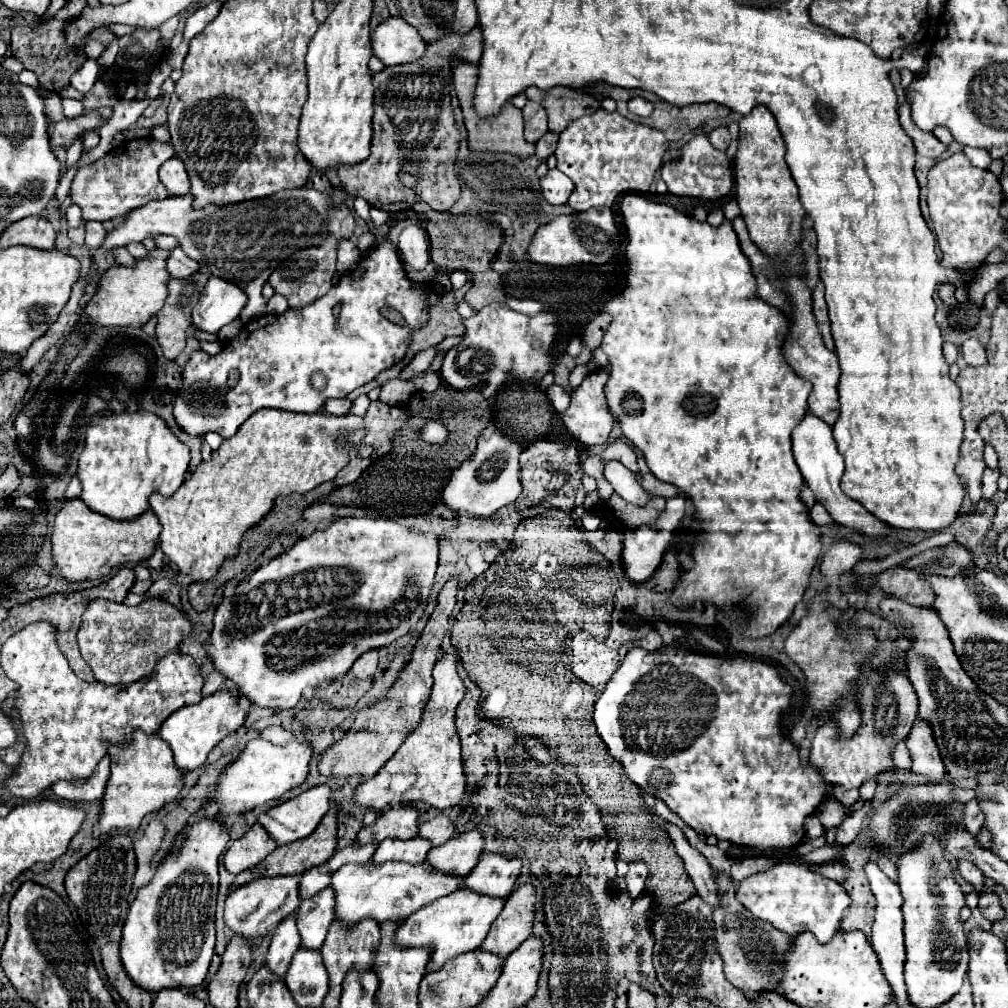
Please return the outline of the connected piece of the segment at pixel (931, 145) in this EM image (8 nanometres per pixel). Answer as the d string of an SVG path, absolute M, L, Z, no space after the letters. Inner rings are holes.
M904 102L904 106L900 108L900 124L902 124L902 128L906 130L906 134L914 140L914 148L916 148L918 154L928 156L928 158L940 158L940 156L944 154L946 146L944 146L934 134L920 130L920 128L912 122L912 118L910 118L910 106L908 106L906 102Z

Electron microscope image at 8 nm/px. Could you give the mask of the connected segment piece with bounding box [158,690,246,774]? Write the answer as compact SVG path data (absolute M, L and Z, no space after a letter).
M218 690L210 696L206 696L196 706L184 706L182 710L176 710L160 726L158 736L168 742L168 746L174 752L174 762L176 762L178 770L184 774L184 772L190 772L190 770L196 770L198 766L202 766L206 762L210 750L220 740L224 740L226 736L236 732L244 724L244 718L246 718L246 712L238 706L238 702L232 698L232 694L228 690Z

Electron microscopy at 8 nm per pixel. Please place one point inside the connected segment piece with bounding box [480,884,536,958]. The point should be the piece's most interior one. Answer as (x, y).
(514, 925)

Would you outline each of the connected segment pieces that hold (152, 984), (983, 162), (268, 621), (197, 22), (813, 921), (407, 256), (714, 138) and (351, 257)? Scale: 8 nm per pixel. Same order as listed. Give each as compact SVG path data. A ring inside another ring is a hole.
M200 818L194 822L194 826L190 826L190 834L186 834L186 846L182 846L182 850L178 850L178 854L174 854L174 858L164 858L162 864L158 866L154 878L150 880L148 886L144 886L136 900L132 902L130 910L128 910L128 918L124 922L124 930L122 930L122 940L120 940L120 960L122 966L126 970L126 974L134 980L136 986L144 988L150 994L156 994L164 988L192 988L192 986L200 986L208 974L210 968L210 960L214 954L214 910L216 910L216 896L218 896L218 858L220 854L226 850L228 846L228 832L222 830L222 826L218 826L218 822L210 822L210 818Z
M964 146L962 148L964 154L968 156L968 160L978 166L978 168L988 168L990 162L992 162L992 156L988 150L982 150L982 148L970 148L970 146Z
M338 518L334 524L322 528L322 530L314 530L310 536L300 538L290 550L286 550L284 554L276 556L274 560L270 560L266 566L260 566L248 580L242 580L236 588L234 588L234 596L232 598L224 598L216 612L214 612L214 628L208 636L208 640L204 642L204 650L208 652L208 656L212 658L214 670L220 672L226 680L232 680L236 684L236 688L252 702L258 704L262 708L294 708L300 698L302 692L306 688L318 688L320 684L332 684L340 678L344 678L344 674L352 668L352 664L356 662L358 656L362 656L364 652L372 650L372 648L382 648L392 644L394 640L398 640L400 636L404 636L422 616L424 616L424 608L426 608L426 598L430 592L430 586L434 582L434 574L436 574L436 564L438 564L438 536L436 534L424 534L424 532L410 532L404 526L398 526L392 520L370 520L370 518Z
M212 2L200 10L196 10L188 20L186 20L186 28L184 28L184 42L190 42L196 34L200 34L204 30L204 26L216 18L220 10L220 2Z
M778 862L770 870L752 874L738 882L736 898L760 920L770 922L774 928L794 936L800 932L812 932L818 942L826 944L836 930L844 910L850 906L850 896L838 882L820 876L798 862Z
M408 226L406 230L402 230L398 242L398 254L412 268L416 270L426 268L426 264L430 262L426 232L420 226Z
M720 126L720 128L716 128L716 130L710 132L708 140L710 140L710 144L712 144L714 148L726 150L726 148L730 146L730 132L728 132L726 126Z
M342 238L342 240L336 244L336 248L338 248L338 250L336 250L336 252L338 252L338 264L336 264L336 270L338 270L340 274L354 270L356 262L360 260L360 250L358 250L358 246L352 244L350 240Z

